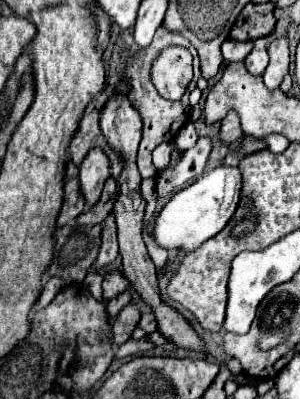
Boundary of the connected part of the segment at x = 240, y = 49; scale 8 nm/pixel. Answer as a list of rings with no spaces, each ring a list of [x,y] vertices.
[[[226,40],[222,44],[222,56],[226,62],[242,62],[252,50],[252,40],[238,42],[238,40]]]

